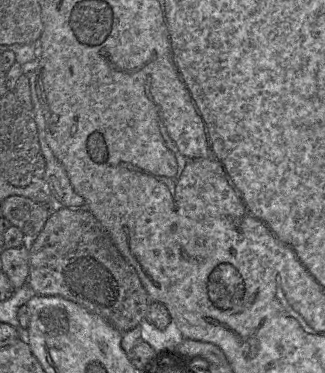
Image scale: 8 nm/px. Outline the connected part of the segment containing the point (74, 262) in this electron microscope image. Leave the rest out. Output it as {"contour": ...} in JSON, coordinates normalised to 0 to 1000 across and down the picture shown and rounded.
{"contour":[[[188,555],[157,566],[132,614],[108,638],[83,643],[83,651],[86,761],[114,791],[188,794],[225,807],[305,845],[369,890],[415,879],[446,853],[462,802],[422,727],[375,686],[320,609],[265,555]]]}

